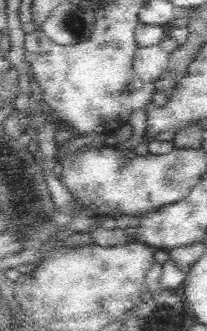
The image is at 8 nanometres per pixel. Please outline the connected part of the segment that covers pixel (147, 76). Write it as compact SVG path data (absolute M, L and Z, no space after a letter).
M161 46L139 48L133 60L133 70L137 78L141 78L145 84L155 84L167 70L167 66L169 66L169 54Z

